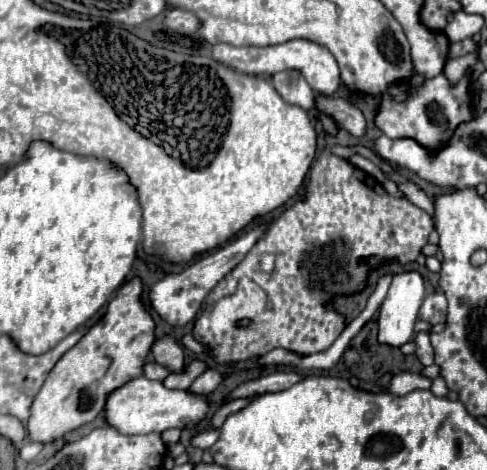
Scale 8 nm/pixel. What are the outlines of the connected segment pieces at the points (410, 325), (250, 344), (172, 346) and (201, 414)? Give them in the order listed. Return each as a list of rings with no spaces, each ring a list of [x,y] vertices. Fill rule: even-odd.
[[[418,272],[394,276],[390,290],[378,310],[378,342],[394,348],[410,342],[422,300],[424,280]]]
[[[322,152],[310,168],[306,198],[286,208],[286,212],[264,232],[264,236],[254,244],[246,258],[228,276],[224,276],[222,282],[214,286],[214,290],[208,294],[202,316],[194,324],[192,334],[198,342],[208,346],[216,362],[224,364],[262,356],[274,348],[284,348],[296,354],[314,354],[328,350],[348,326],[346,316],[332,308],[334,296],[352,296],[366,290],[370,270],[376,270],[390,260],[396,260],[400,264],[416,262],[418,254],[422,254],[422,248],[428,244],[428,236],[432,230],[432,218],[424,210],[404,198],[390,196],[382,184],[378,184],[370,174],[354,168],[348,160],[338,158],[330,152]],[[262,252],[276,254],[274,274],[262,274],[258,270]],[[240,318],[250,318],[252,326],[238,328],[236,322]]]
[[[162,336],[152,344],[154,360],[166,366],[170,372],[180,372],[184,368],[184,352],[182,346],[172,336]]]
[[[138,376],[114,390],[106,402],[106,420],[122,434],[150,434],[164,432],[170,428],[196,428],[210,412],[208,398],[190,390],[170,390],[162,382]]]

